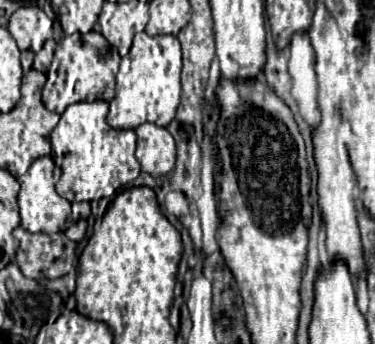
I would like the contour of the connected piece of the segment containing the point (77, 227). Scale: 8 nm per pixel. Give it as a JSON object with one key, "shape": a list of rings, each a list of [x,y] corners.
{"shape":[[[80,219],[76,221],[71,227],[69,227],[64,233],[68,239],[80,242],[86,235],[87,221]]]}

